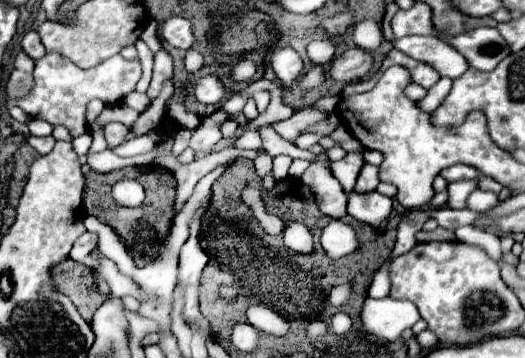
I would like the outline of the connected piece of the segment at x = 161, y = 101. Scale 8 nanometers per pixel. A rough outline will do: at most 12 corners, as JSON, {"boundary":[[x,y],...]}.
{"boundary":[[167,80],[161,94],[132,126],[141,136],[161,124],[165,103],[175,90]]}

